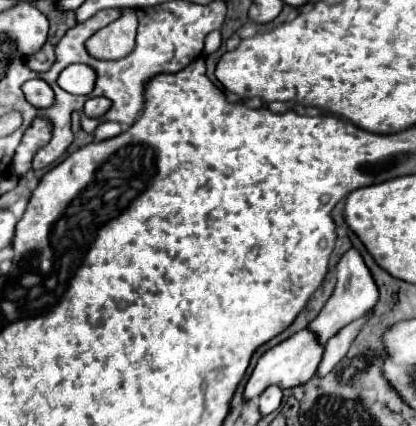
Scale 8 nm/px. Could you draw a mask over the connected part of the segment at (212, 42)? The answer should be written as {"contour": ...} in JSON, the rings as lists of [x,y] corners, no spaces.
{"contour":[[[212,31],[208,37],[206,37],[206,47],[204,47],[204,53],[210,55],[214,51],[218,51],[222,45],[222,37],[220,37],[220,31]]]}

